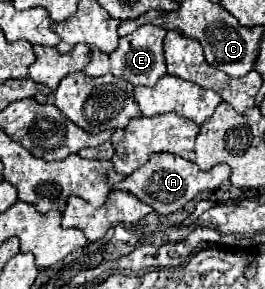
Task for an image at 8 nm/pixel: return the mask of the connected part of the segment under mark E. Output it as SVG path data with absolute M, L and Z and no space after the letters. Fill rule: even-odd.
M144 24L136 32L122 36L118 42L118 48L110 54L104 54L100 50L90 50L90 62L82 68L82 72L88 76L100 76L100 74L110 72L118 78L128 80L134 86L138 84L154 86L166 74L166 60L164 60L164 50L162 50L164 36L166 36L166 30L162 26Z

